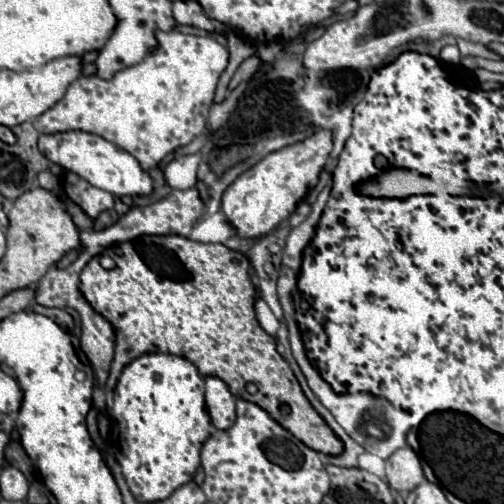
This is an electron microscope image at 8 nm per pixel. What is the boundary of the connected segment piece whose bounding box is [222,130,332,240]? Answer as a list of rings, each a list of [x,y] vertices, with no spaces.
[[[318,130],[304,142],[268,154],[256,166],[238,176],[222,196],[222,212],[236,230],[236,236],[244,240],[256,240],[286,220],[296,210],[296,204],[306,196],[306,192],[316,186],[330,150],[330,130]]]

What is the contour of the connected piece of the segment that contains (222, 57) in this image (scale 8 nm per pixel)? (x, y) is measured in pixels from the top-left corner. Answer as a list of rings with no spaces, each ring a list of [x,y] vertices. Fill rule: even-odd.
[[[156,30],[154,34],[158,46],[140,64],[118,72],[110,80],[80,76],[54,108],[36,118],[34,128],[40,134],[68,130],[96,134],[130,152],[146,170],[158,166],[176,148],[190,144],[206,128],[214,90],[230,54],[212,36],[186,36],[174,30]]]

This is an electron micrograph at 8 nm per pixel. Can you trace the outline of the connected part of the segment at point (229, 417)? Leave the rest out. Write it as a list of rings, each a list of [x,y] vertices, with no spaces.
[[[206,376],[206,410],[216,428],[226,430],[234,424],[235,402],[235,396],[226,382],[214,376]]]

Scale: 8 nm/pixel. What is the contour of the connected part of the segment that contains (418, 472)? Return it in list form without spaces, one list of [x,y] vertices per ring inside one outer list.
[[[410,446],[396,450],[386,460],[386,478],[396,492],[406,494],[414,490],[424,480],[424,470],[418,454]]]

